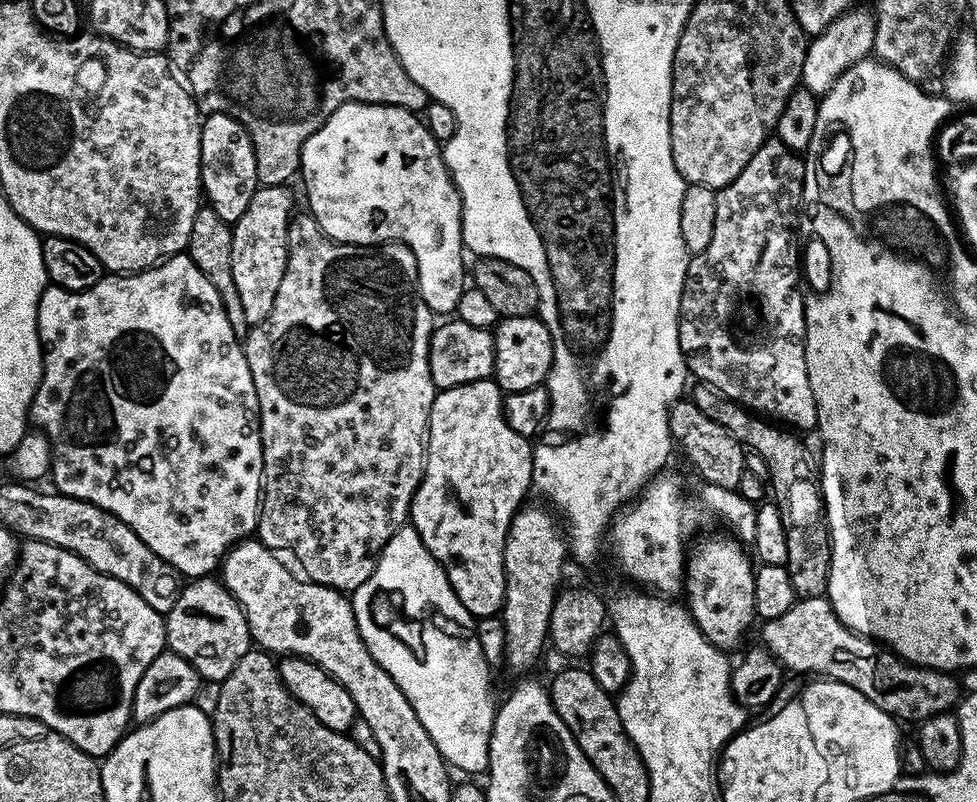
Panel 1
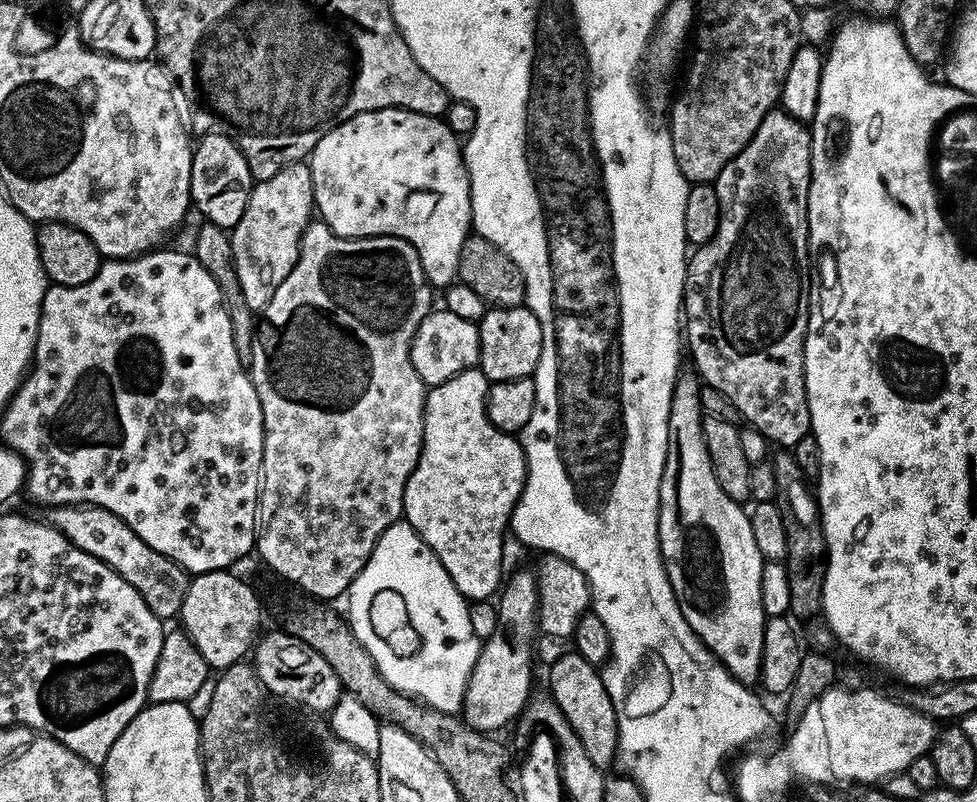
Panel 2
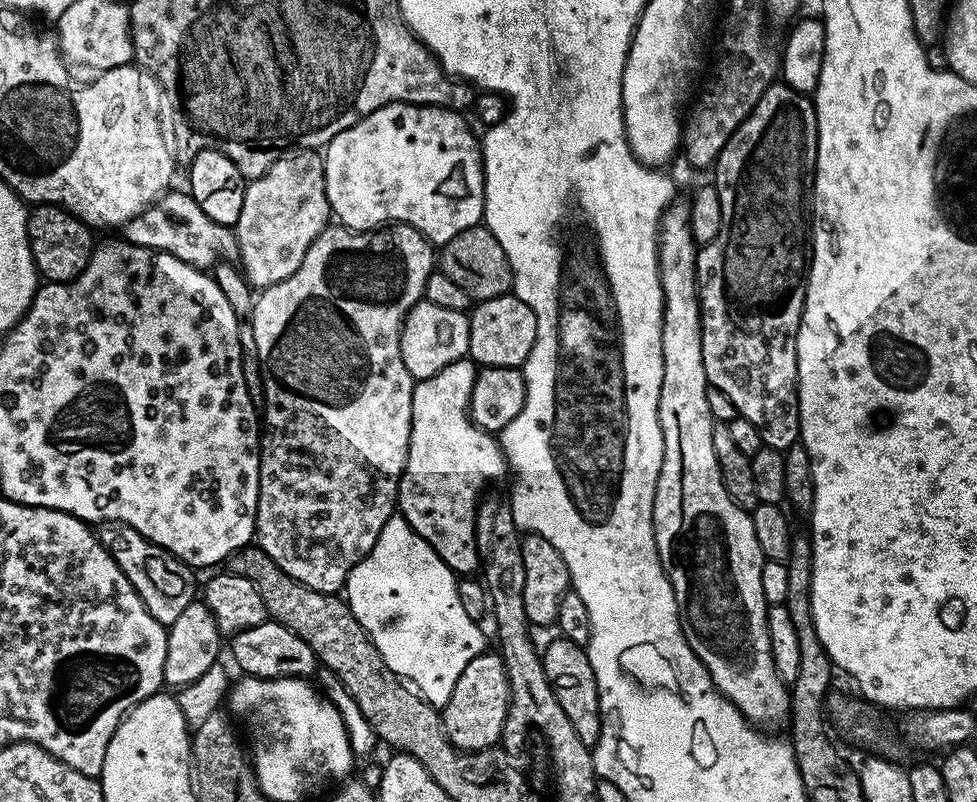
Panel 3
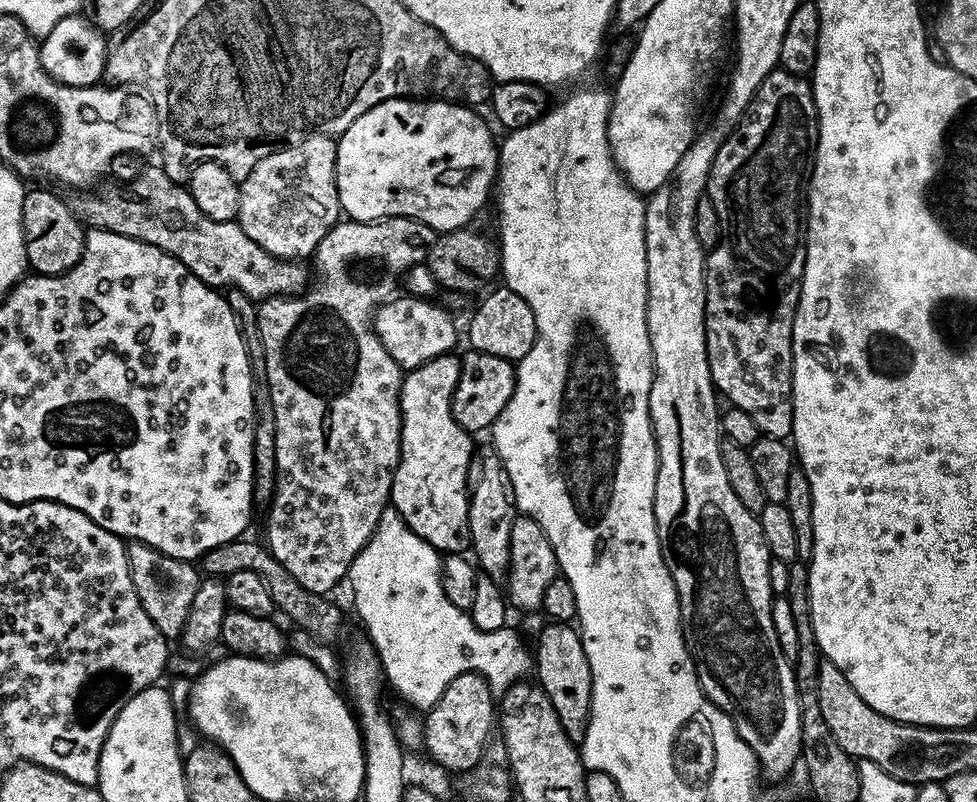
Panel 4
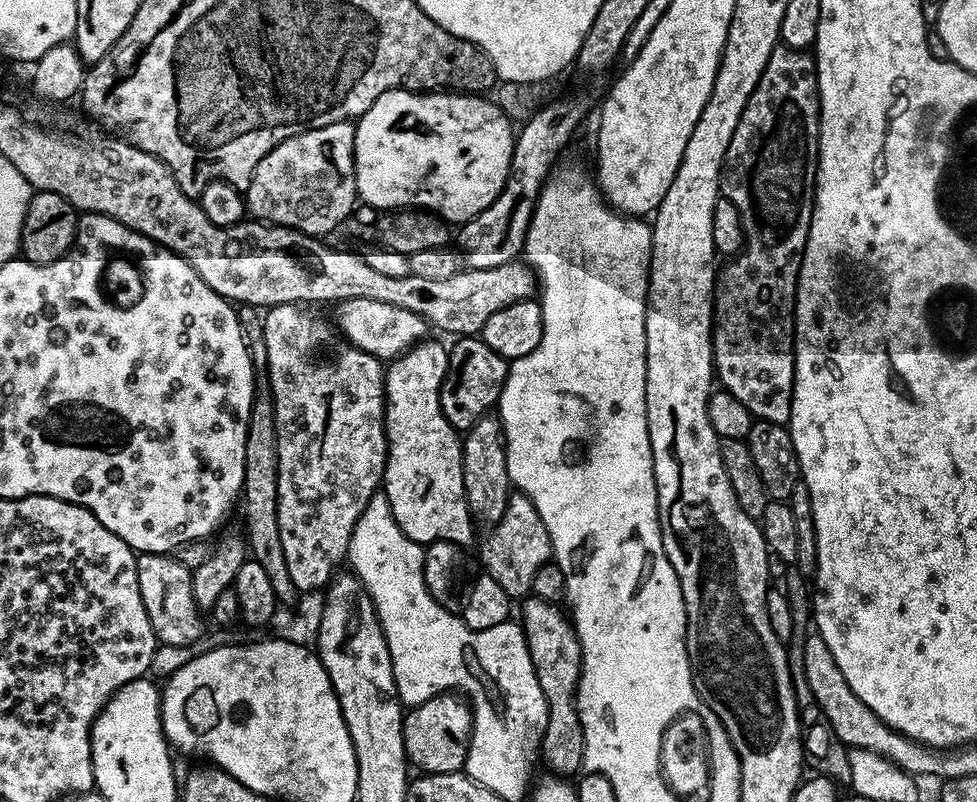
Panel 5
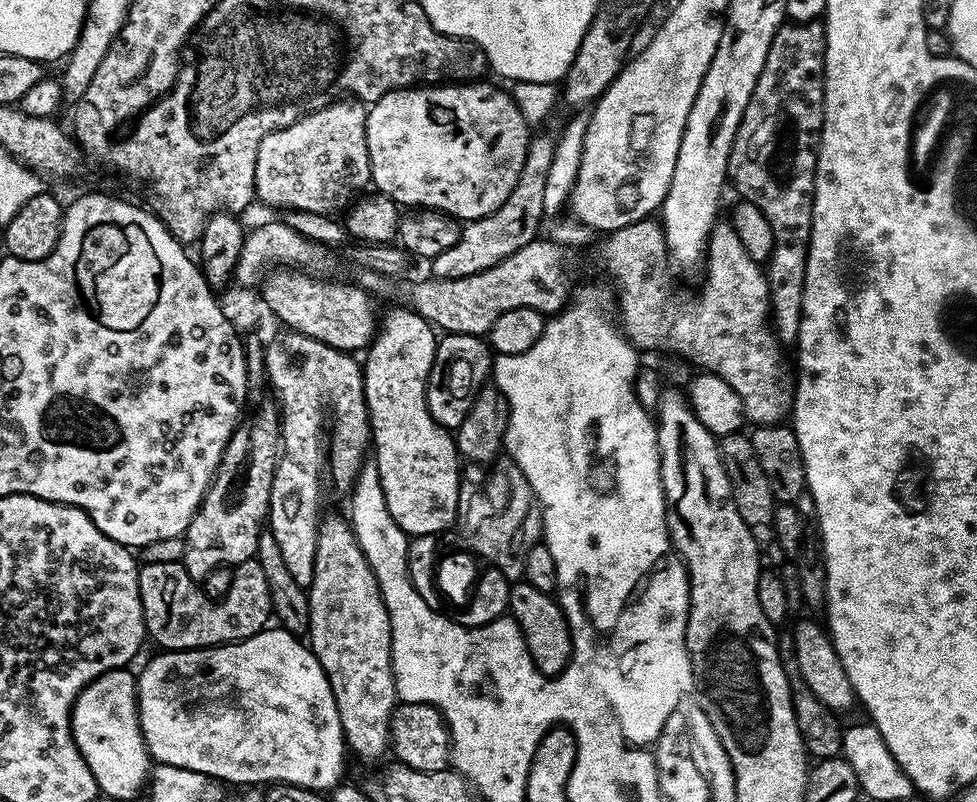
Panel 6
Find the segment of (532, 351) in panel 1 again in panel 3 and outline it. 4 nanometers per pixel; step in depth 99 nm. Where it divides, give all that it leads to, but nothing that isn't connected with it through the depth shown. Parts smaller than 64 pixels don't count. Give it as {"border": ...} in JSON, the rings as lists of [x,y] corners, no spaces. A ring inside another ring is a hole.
{"border":[[[514,294],[479,301],[471,309],[468,325],[470,326],[468,356],[477,366],[486,368],[510,366],[523,369],[530,350],[534,350],[536,315],[534,310],[530,310],[530,306],[526,306],[526,302],[522,302]]]}

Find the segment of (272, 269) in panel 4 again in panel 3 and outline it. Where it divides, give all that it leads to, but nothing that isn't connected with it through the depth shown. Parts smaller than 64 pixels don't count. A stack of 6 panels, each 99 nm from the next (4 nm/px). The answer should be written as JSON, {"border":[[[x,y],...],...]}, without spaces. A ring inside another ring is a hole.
{"border":[[[169,190],[142,214],[138,214],[122,229],[123,239],[129,244],[168,252],[174,258],[201,270],[215,269],[221,262],[232,262],[240,255],[235,231],[227,224],[214,222],[202,214],[202,206],[194,202],[187,191]]]}

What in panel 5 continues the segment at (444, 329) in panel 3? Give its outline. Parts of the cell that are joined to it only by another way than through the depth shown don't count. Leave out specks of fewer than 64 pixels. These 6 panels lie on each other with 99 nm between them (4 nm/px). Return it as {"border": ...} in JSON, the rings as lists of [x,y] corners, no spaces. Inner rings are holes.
{"border":[[[350,298],[336,310],[334,324],[340,335],[358,350],[369,352],[381,362],[391,362],[397,356],[404,355],[430,332],[430,325],[421,316],[414,314],[414,310],[402,310],[402,306],[390,306],[390,302],[377,302],[375,298]]]}

